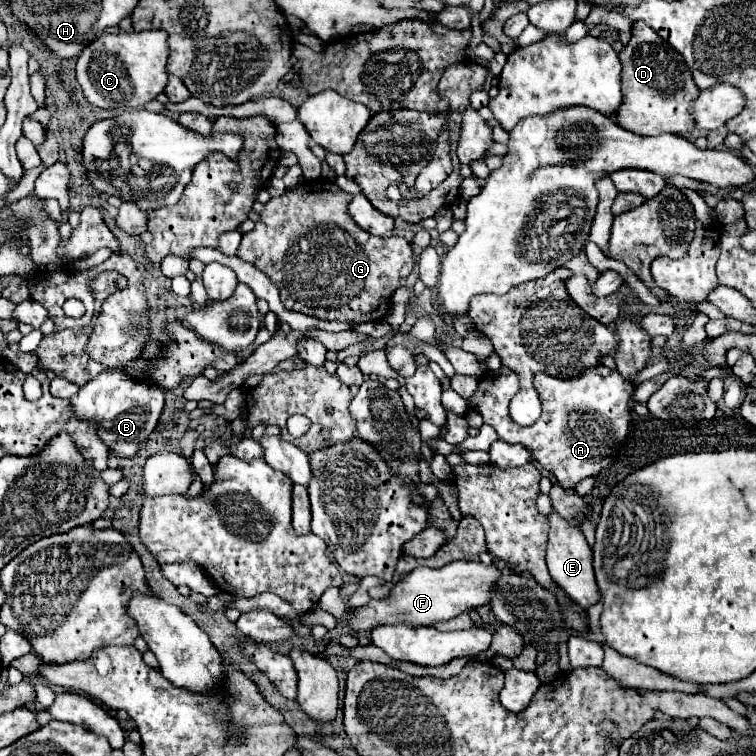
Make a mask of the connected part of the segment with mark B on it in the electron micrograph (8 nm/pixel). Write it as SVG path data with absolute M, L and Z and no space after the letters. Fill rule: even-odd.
M109 370L89 380L71 398L71 412L83 422L99 424L97 436L107 444L109 452L119 458L135 458L145 446L145 440L153 434L161 412L165 406L165 396L157 386L145 386L125 378L117 370Z

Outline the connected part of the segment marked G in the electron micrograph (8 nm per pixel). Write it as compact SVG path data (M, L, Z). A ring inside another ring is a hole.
M321 178L301 184L295 190L287 190L279 198L271 198L259 214L255 228L243 234L237 256L257 266L271 278L271 282L279 288L281 302L287 310L309 314L319 320L339 320L353 324L381 322L389 308L391 294L399 286L405 286L405 278L415 266L413 252L409 242L401 236L371 236L351 222L347 214L349 198L351 196L347 192Z

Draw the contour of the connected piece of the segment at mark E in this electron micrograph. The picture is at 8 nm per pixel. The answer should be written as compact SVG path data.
M559 512L549 514L549 542L547 542L547 566L553 582L583 610L587 610L591 604L595 604L601 594L597 590L597 582L593 576L593 552L583 536L583 532L567 522Z

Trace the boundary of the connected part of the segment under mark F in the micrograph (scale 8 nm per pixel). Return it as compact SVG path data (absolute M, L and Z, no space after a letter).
M451 562L443 568L415 568L403 576L387 598L369 600L369 604L359 606L349 612L347 626L353 632L365 632L383 624L407 624L407 626L433 626L437 622L447 622L459 616L465 610L477 608L489 602L489 590L497 582L501 572L491 566L483 566L481 562Z

